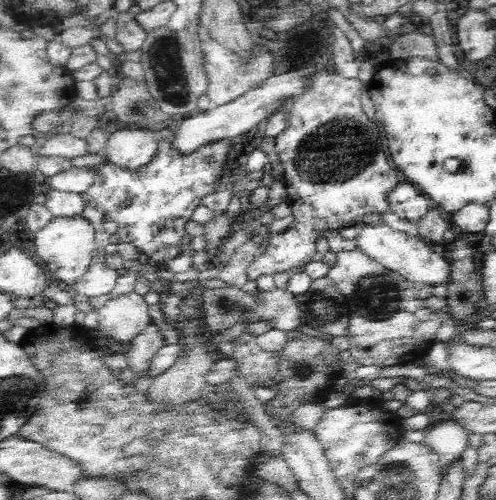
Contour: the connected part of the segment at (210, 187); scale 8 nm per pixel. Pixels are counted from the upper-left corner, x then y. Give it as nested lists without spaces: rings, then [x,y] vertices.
[[[175,127],[161,130],[163,139],[149,164],[130,171],[104,162],[93,169],[93,184],[80,194],[87,205],[117,225],[121,242],[135,246],[139,253],[156,264],[175,260],[181,254],[186,224],[195,208],[202,204],[202,199],[222,187],[222,171],[228,165],[228,153],[233,147],[231,140],[219,141],[201,147],[189,156],[181,155],[171,145]]]

